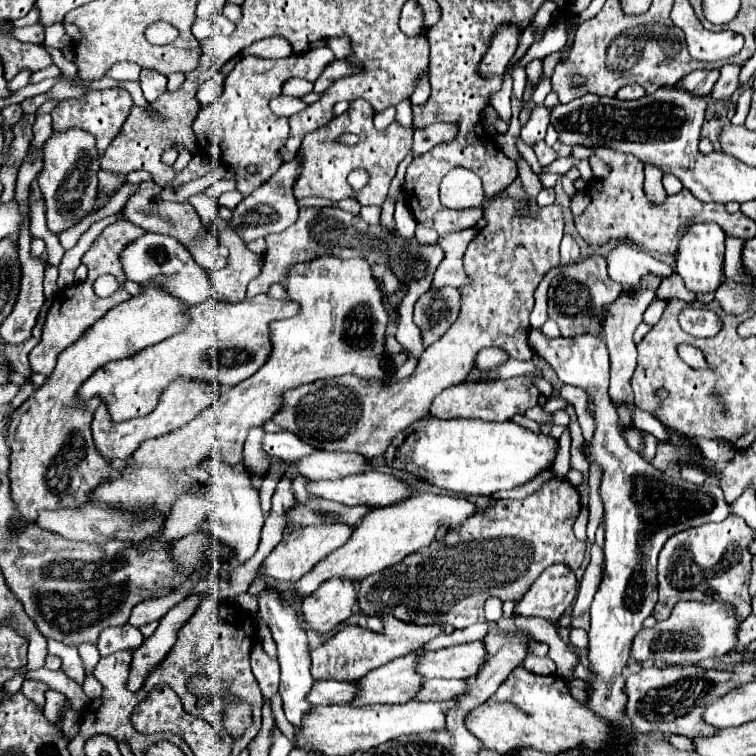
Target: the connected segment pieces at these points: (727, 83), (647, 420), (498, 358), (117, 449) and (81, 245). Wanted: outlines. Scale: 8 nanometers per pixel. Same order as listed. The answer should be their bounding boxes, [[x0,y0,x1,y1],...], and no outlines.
[[708,65,742,105],[631,405,668,439],[476,347,510,371],[92,379,222,461],[57,215,118,289]]

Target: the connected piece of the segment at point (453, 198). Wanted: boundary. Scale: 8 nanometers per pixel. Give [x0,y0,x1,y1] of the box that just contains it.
[440,167,484,209]

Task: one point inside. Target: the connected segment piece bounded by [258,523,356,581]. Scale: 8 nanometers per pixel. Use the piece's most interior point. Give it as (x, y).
(295, 555)

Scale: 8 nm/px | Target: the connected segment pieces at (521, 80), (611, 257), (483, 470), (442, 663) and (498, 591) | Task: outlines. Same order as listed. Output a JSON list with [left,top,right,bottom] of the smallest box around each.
[[512,67,526,101],[608,245,674,291],[384,417,558,495],[418,641,486,679],[358,479,586,629]]

